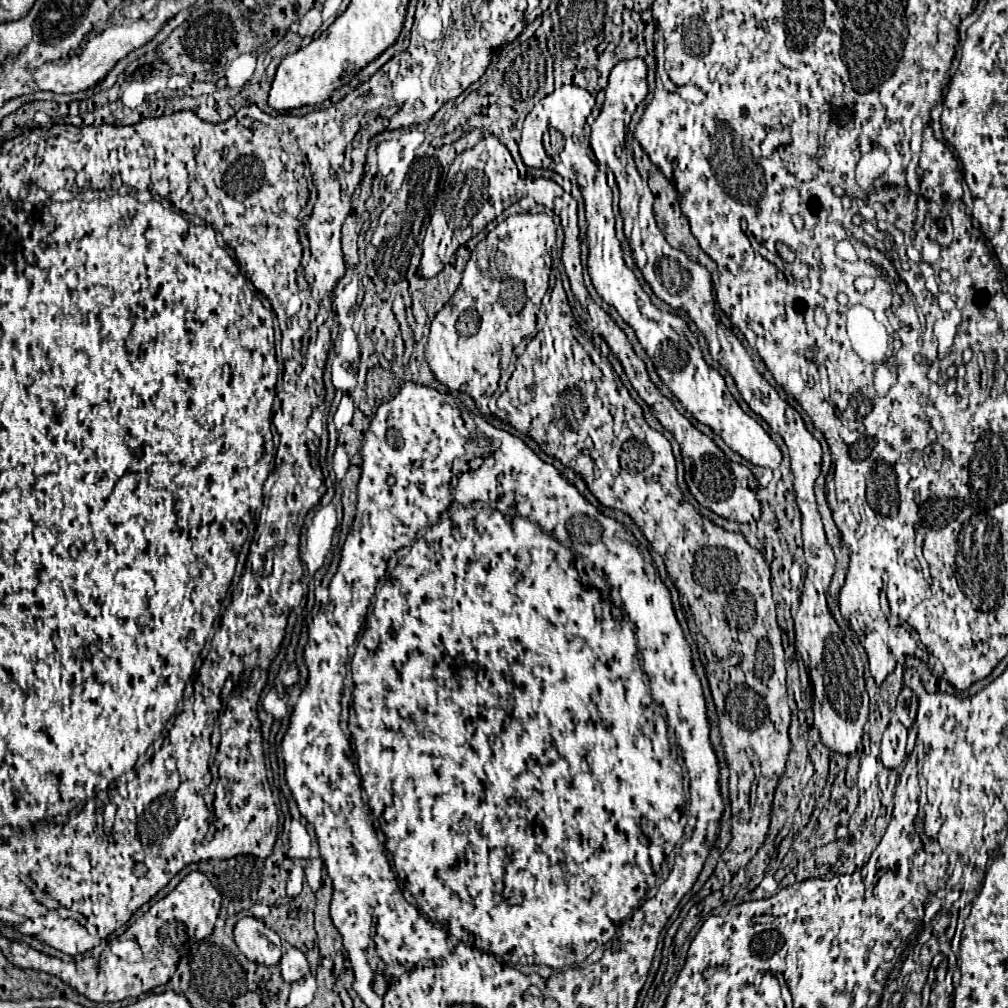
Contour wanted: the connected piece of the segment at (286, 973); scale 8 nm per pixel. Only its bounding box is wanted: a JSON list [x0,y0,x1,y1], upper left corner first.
[280,948,308,982]

